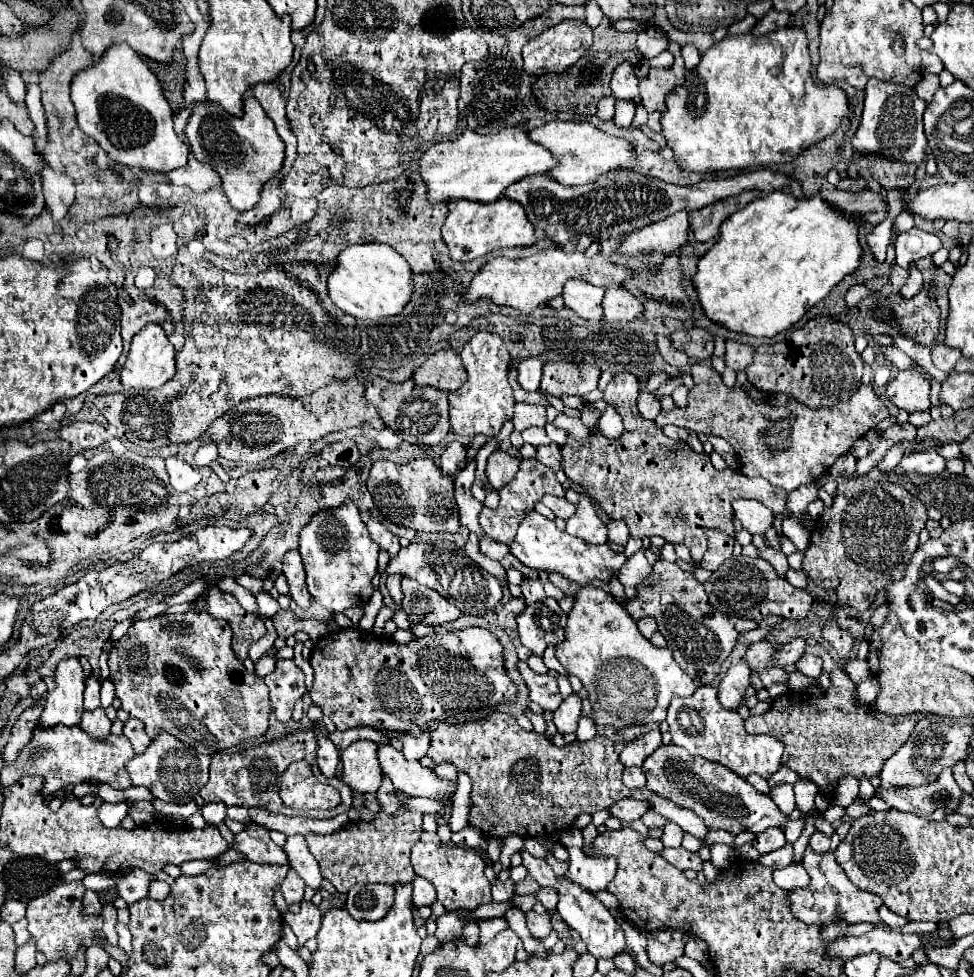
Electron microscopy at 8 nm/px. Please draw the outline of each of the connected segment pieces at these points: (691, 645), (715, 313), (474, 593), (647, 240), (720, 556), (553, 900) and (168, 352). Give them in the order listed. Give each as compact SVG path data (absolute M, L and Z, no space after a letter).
M658 560L654 564L652 576L648 576L648 580L644 580L636 592L636 600L630 600L626 606L630 616L634 620L640 620L644 616L656 618L658 630L668 640L678 666L696 684L712 684L736 644L738 630L734 628L732 620L712 608L704 586L694 578L692 572L684 572L678 564Z
M776 190L764 198L752 200L742 210L724 220L718 242L698 262L694 286L698 290L702 308L710 320L720 322L728 330L756 338L770 338L788 330L846 274L858 270L862 260L862 246L858 242L860 224L860 216L840 212L840 208L834 208L822 200L820 194L814 194L812 198L796 198L788 192Z
M432 540L432 542L416 542L408 544L394 556L386 568L386 574L400 574L404 578L412 578L432 590L464 590L458 594L448 594L462 612L468 614L484 614L486 610L494 610L502 598L502 588L498 580L480 568L472 558L464 554L452 540Z
M676 212L656 224L648 224L632 234L628 234L620 246L622 254L636 254L636 252L654 252L650 266L656 268L664 254L678 250L688 242L688 222L690 212Z
M706 530L706 538L708 538L708 550L704 552L700 566L704 570L714 572L726 558L732 556L734 538L730 534L724 534L722 530Z
M540 888L538 896L534 896L532 900L534 900L534 902L540 900L540 902L546 906L546 910L554 910L556 904L558 904L558 892L552 890L552 888Z
M148 324L144 326L130 344L130 352L126 358L124 368L120 370L120 384L124 388L136 388L136 390L150 390L150 388L160 388L164 382L168 382L174 376L174 348L170 340L166 338L162 326L158 324Z

